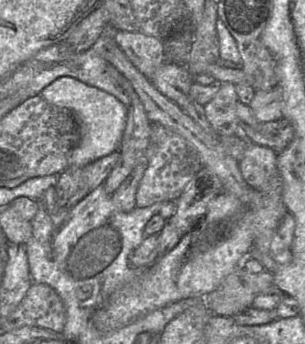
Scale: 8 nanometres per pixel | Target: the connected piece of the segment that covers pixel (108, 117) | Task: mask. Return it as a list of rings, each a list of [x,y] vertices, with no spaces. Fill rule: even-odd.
[[[61,77],[39,94],[53,105],[69,110],[77,123],[79,140],[69,155],[68,167],[85,167],[119,149],[127,121],[128,107],[114,96],[72,77]]]

